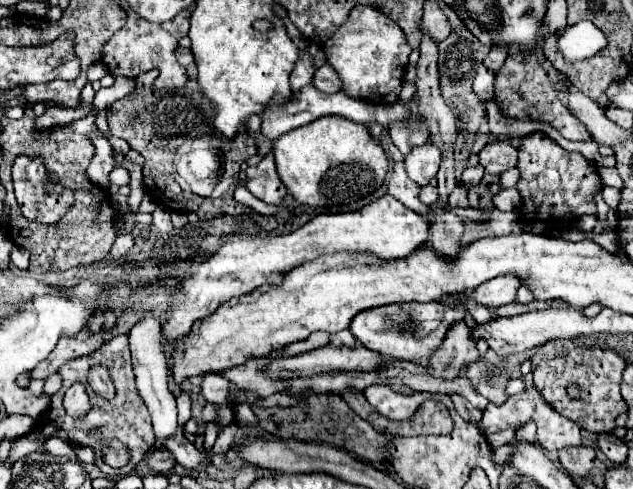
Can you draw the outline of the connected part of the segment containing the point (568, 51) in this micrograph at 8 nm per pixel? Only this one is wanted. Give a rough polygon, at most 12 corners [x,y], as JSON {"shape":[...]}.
{"shape":[[591,21],[565,27],[559,51],[569,63],[599,53],[607,39]]}

